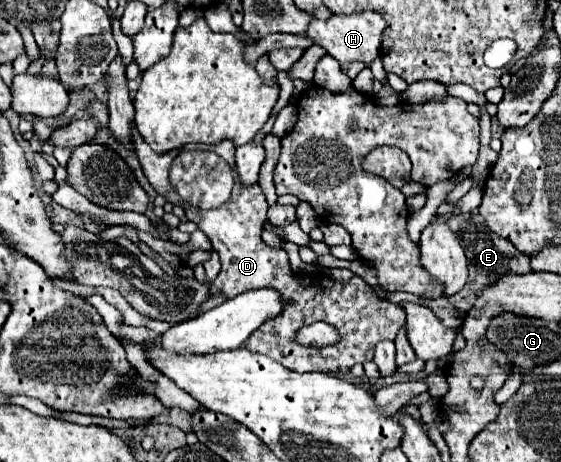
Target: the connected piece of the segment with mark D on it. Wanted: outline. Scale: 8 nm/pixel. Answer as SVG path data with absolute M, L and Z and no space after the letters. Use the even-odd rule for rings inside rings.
M134 129L134 151L154 191L166 197L166 201L170 201L172 205L180 205L186 211L188 221L194 221L218 251L222 271L210 283L212 295L224 295L226 299L232 299L252 289L270 287L278 291L282 299L286 299L286 307L282 309L282 315L268 319L266 323L262 323L262 327L258 327L258 331L254 331L254 335L250 335L248 343L244 345L248 351L268 355L278 363L282 363L286 369L292 369L296 373L318 371L318 373L346 375L356 363L372 361L374 347L382 339L388 341L396 339L398 331L404 327L406 321L406 313L400 305L378 299L378 295L374 295L374 289L356 275L350 281L334 281L322 271L294 273L288 263L288 253L284 249L270 249L262 241L260 235L266 223L268 203L258 185L240 187L240 183L236 183L230 199L222 207L210 211L198 211L196 207L182 203L182 199L178 199L178 195L170 191L170 183L166 183L166 171L170 169L170 155L174 155L174 151L166 155L156 155L144 143L144 139L138 135L136 129ZM314 321L330 323L338 331L338 335L342 335L342 339L330 347L300 347L300 343L294 343L296 331Z

